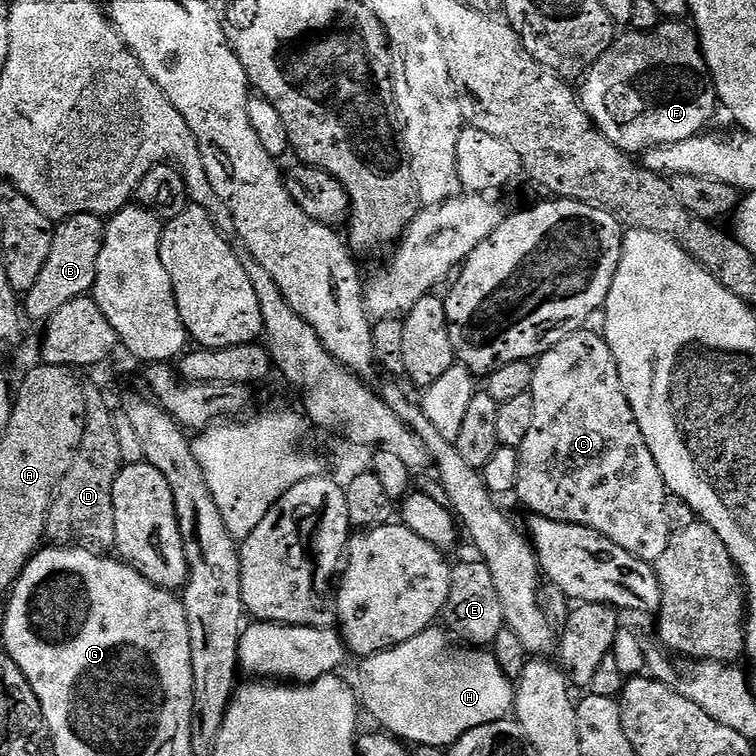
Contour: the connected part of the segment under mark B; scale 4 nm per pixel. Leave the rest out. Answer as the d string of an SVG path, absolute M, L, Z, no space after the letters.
M93 212L74 214L55 225L56 237L50 246L50 258L46 258L42 274L38 274L34 286L23 297L22 312L25 317L47 322L66 302L74 302L79 296L88 296L94 286L98 270L98 254L104 241L105 221Z

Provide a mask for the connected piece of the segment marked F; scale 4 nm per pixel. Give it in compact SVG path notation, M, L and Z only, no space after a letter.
M662 22L653 32L632 30L629 33L629 36L617 35L588 69L582 80L584 89L581 87L578 92L580 103L596 123L597 130L615 148L629 154L643 154L651 148L701 135L707 129L704 127L715 118L716 108L718 112L718 97L695 27L688 22Z

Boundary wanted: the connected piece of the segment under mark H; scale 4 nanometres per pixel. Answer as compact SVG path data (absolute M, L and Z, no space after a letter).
M433 626L390 650L363 657L358 696L363 711L365 708L383 731L391 732L396 739L412 746L444 750L478 726L509 719L514 708L514 684L502 666L498 666L491 651L451 642L456 643L443 627Z

